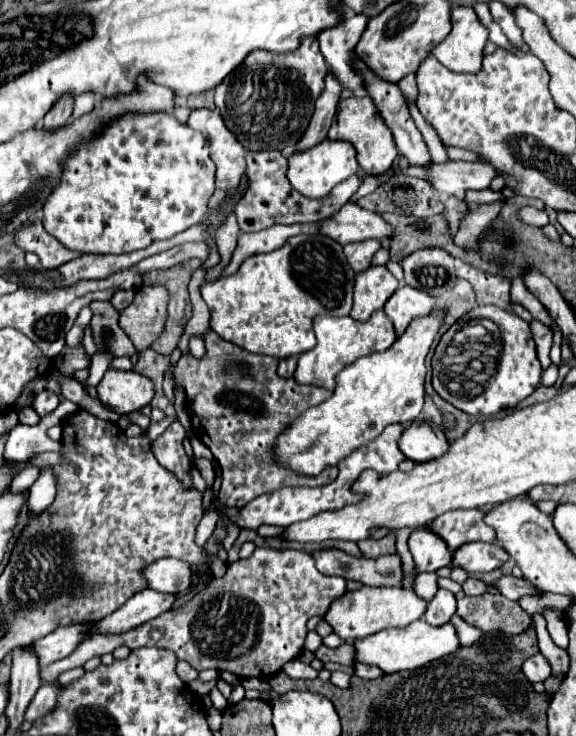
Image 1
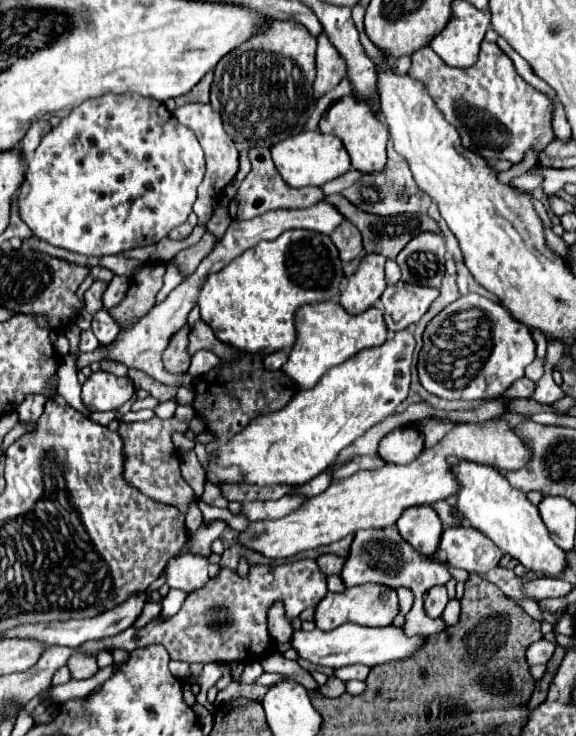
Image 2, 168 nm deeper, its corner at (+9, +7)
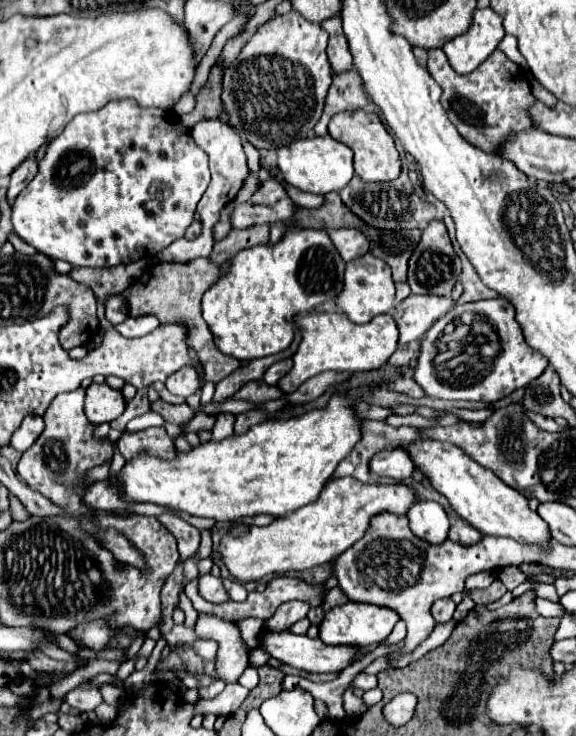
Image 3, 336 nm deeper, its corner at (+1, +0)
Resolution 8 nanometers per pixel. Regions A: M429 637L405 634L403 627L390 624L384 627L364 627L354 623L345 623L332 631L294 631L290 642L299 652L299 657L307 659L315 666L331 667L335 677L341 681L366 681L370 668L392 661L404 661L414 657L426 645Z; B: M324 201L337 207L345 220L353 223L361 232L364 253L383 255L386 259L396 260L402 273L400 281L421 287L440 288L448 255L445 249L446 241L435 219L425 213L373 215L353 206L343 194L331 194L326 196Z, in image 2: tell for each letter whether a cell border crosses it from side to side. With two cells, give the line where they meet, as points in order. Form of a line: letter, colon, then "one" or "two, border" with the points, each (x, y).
A: two, border (370, 667), (361, 663), (353, 663), (341, 666), (335, 670)
B: two, border (441, 234), (432, 231), (417, 234), (396, 255), (396, 259)

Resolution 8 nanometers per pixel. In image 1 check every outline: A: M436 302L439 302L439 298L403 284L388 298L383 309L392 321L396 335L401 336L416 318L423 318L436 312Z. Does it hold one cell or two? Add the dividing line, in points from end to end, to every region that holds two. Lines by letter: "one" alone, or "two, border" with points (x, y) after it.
A: one

